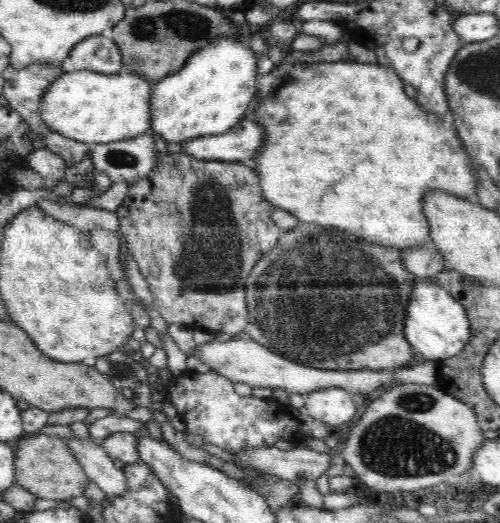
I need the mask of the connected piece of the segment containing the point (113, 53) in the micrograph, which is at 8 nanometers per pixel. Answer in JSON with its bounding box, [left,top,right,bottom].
[62,33,123,74]

